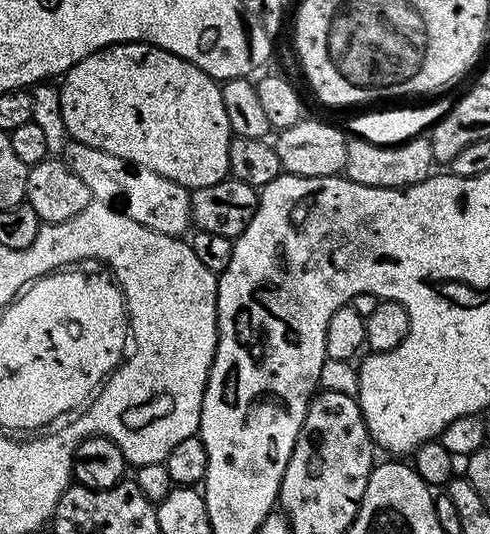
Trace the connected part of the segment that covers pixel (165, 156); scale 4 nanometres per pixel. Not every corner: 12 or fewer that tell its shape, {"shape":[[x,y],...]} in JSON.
{"shape":[[149,43],[66,72],[74,143],[191,189],[230,175],[219,80]]}

